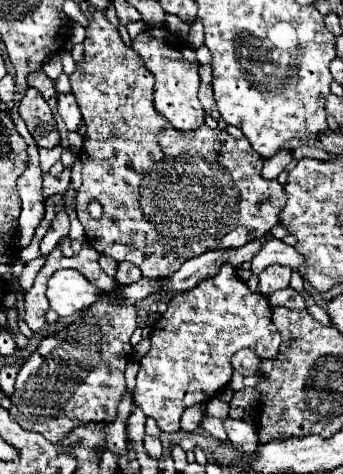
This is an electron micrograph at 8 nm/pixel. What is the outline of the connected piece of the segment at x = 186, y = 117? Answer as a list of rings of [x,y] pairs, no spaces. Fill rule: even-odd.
[[[150,28],[146,32],[142,32],[140,36],[136,36],[132,40],[132,50],[144,60],[144,66],[154,74],[154,108],[176,128],[176,130],[196,130],[204,124],[204,108],[198,100],[198,86],[200,86],[200,76],[198,76],[198,68],[200,64],[198,62],[188,62],[184,60],[180,54],[184,54],[182,50],[188,50],[184,48],[184,44],[180,44],[178,40],[174,40],[174,36],[166,30],[166,28]]]

